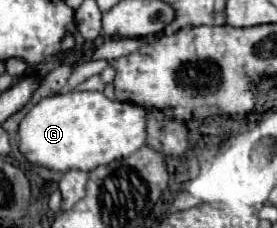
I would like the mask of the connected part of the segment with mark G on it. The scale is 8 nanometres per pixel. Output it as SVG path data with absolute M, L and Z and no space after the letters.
M72 91L64 95L50 95L36 103L18 127L18 149L34 165L64 173L64 171L92 171L100 165L108 165L116 159L132 155L146 143L146 111L132 103L110 101L100 91Z

